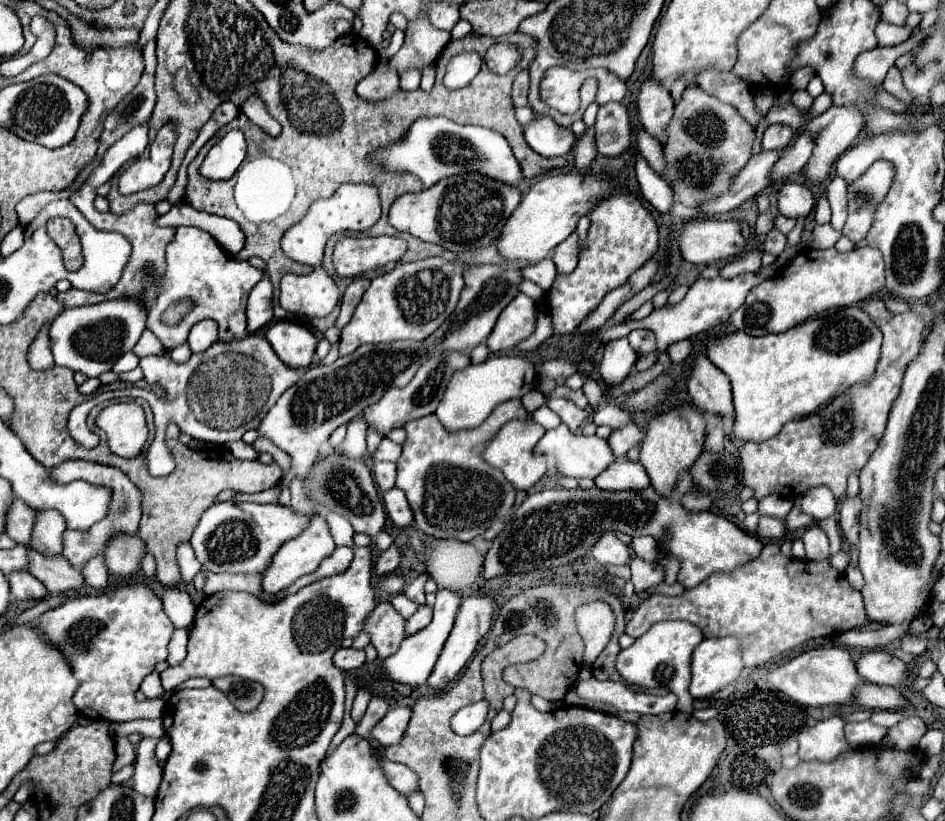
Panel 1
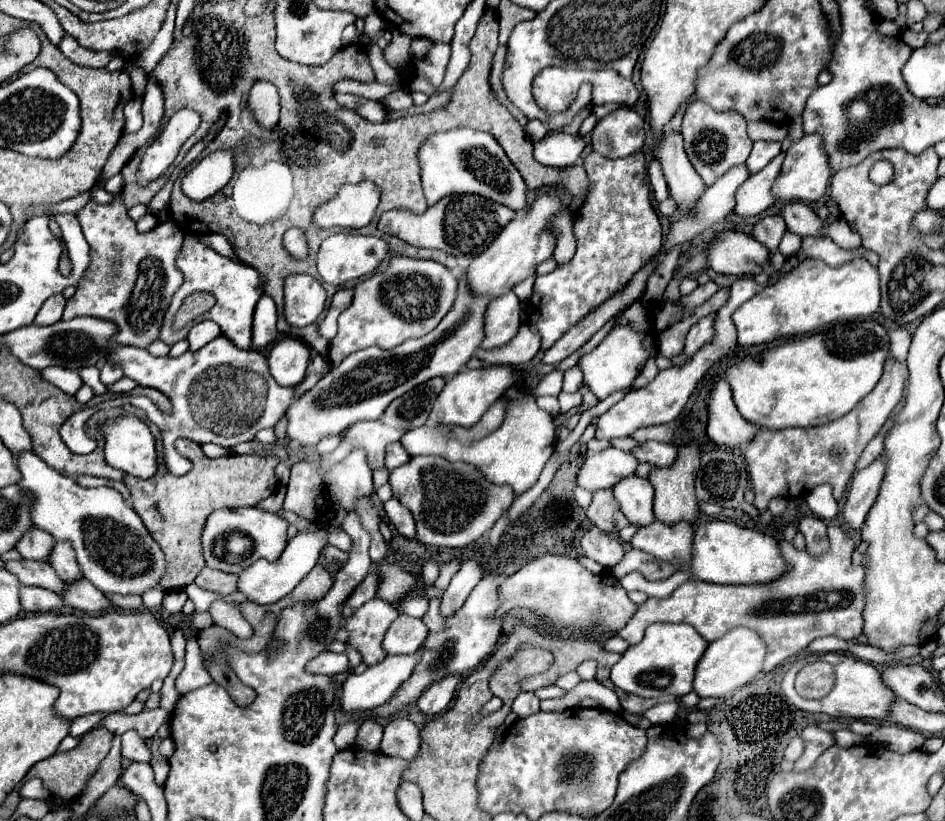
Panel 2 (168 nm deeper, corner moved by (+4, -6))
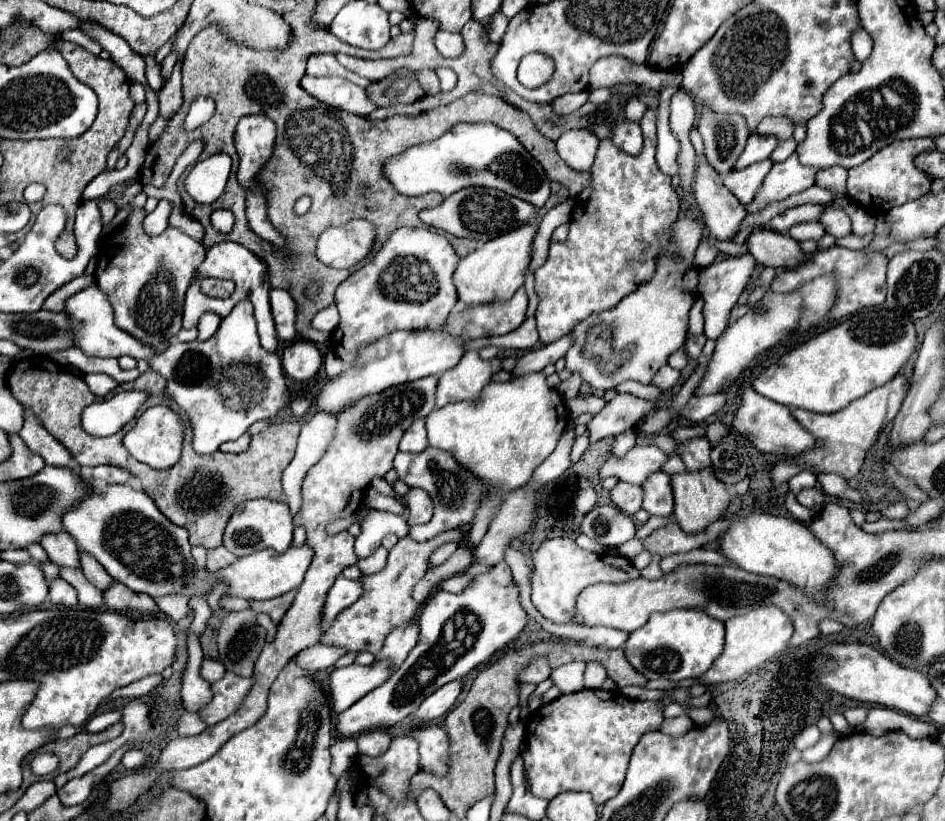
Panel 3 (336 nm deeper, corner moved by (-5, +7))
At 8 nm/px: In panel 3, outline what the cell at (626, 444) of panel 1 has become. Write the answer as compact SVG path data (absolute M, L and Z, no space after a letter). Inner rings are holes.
M693 439L687 445L679 445L679 457L683 459L687 471L691 471L691 473L703 471L703 469L713 471L709 451L711 451L711 445L707 439Z

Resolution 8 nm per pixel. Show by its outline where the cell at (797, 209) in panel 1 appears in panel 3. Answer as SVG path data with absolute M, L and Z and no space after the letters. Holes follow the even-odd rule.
M829 205L825 209L825 215L821 215L819 223L825 227L827 233L831 233L837 239L851 233L851 219L849 219L849 215L845 215L845 211L837 211L837 207L833 207L833 205Z

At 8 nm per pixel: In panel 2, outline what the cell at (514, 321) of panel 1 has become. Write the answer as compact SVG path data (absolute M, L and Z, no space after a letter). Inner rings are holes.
M506 292L492 300L488 306L488 318L486 318L486 338L482 342L484 350L500 348L508 344L520 326L520 300L514 292Z

